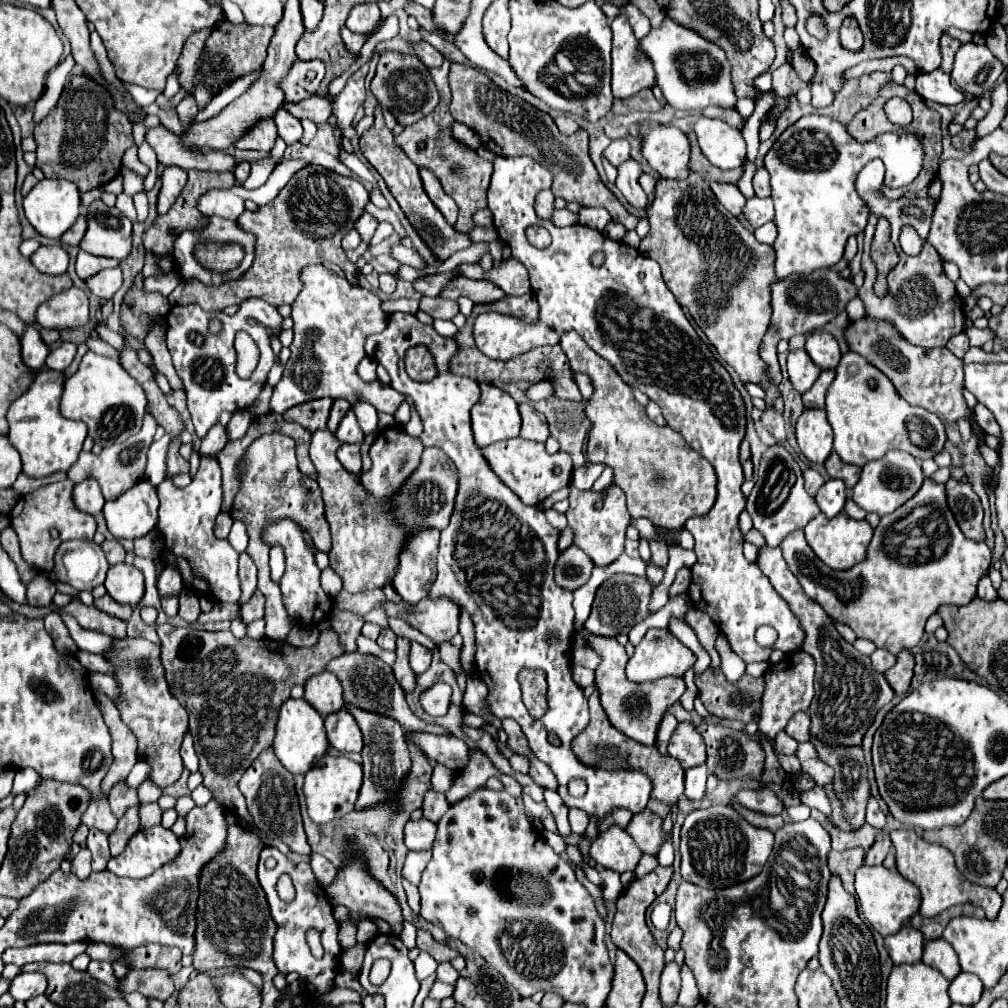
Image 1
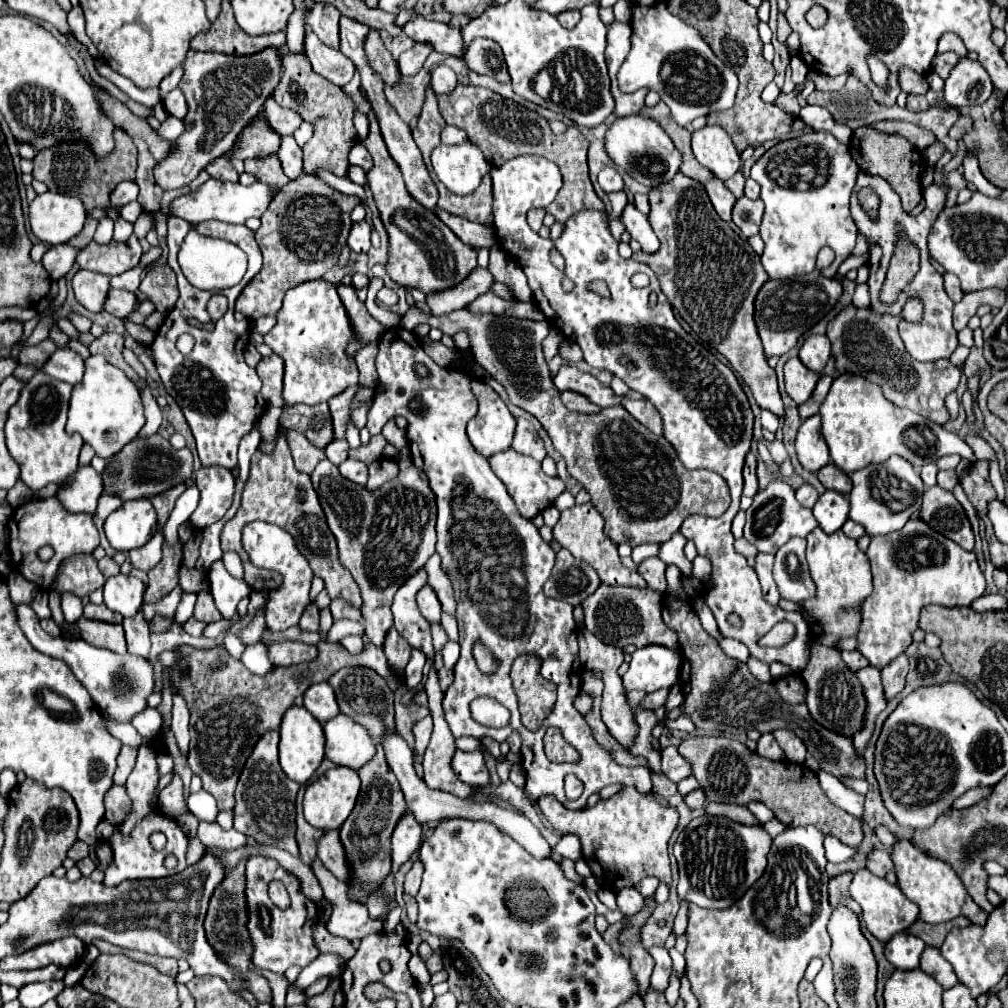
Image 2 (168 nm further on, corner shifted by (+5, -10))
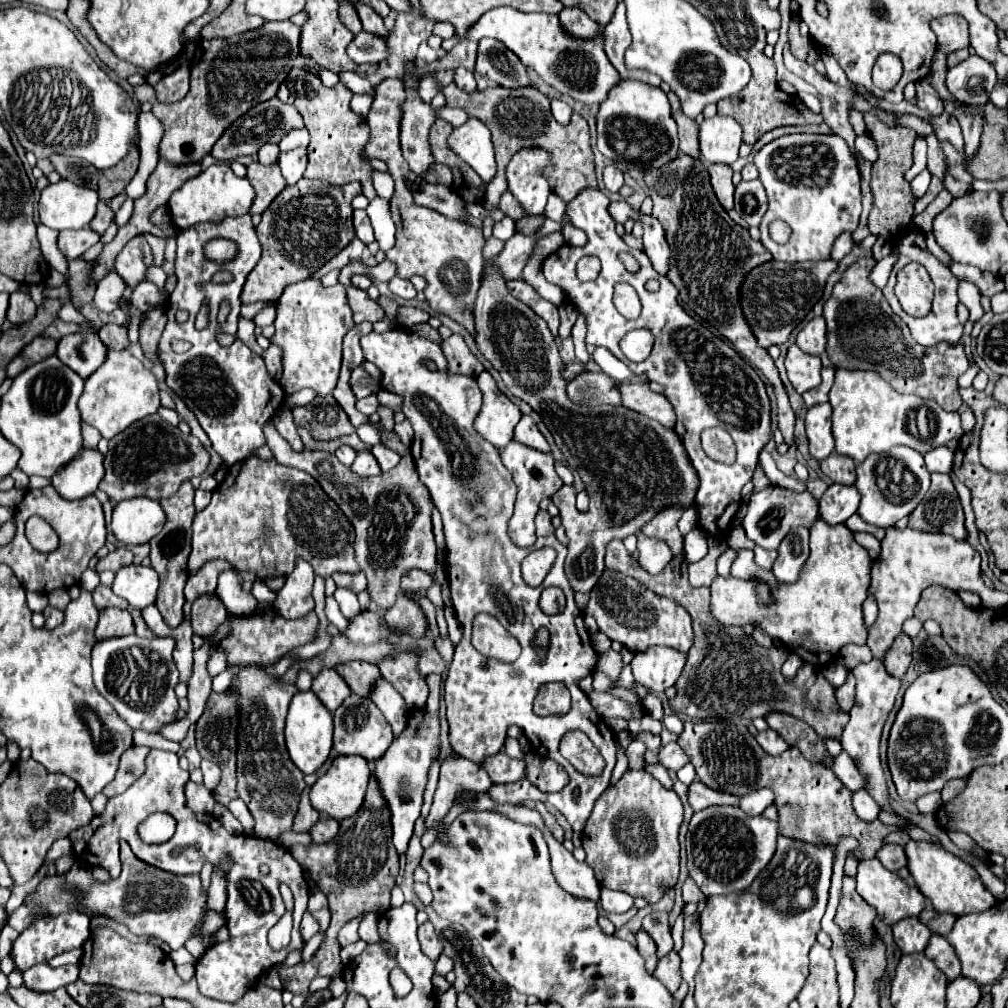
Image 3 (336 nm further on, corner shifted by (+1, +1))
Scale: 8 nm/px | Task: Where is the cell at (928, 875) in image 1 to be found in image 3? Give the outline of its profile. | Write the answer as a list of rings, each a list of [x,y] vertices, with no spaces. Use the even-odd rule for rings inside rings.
[[[909,841],[905,845],[905,855],[909,873],[913,875],[919,891],[931,901],[937,913],[951,913],[955,917],[961,917],[969,913],[987,911],[995,905],[995,897],[985,889],[979,873],[969,863],[949,853],[941,845],[929,841]]]

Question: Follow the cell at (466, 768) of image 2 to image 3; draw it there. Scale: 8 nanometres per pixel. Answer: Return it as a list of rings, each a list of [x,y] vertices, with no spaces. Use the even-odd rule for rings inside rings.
[[[495,753],[489,755],[481,761],[481,767],[489,773],[493,783],[513,783],[525,777],[523,761],[521,759],[511,759],[505,753]]]

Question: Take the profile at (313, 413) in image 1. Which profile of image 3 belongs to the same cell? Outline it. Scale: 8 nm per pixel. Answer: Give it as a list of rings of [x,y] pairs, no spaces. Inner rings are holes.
[[[317,395],[307,405],[295,405],[291,409],[295,425],[305,427],[315,439],[337,439],[341,435],[349,435],[355,427],[349,423],[345,411],[333,399],[333,395]]]

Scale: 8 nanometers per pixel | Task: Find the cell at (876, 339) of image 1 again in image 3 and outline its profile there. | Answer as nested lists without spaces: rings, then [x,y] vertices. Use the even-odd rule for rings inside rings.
[[[873,257],[859,259],[851,265],[833,287],[831,299],[825,303],[823,315],[829,329],[827,355],[833,367],[877,371],[895,391],[911,393],[921,399],[933,399],[945,411],[957,411],[961,407],[957,377],[969,369],[963,345],[921,347],[911,341],[907,325],[891,311],[883,293],[869,281],[867,275],[873,265]],[[943,371],[947,371],[947,375],[941,375]]]

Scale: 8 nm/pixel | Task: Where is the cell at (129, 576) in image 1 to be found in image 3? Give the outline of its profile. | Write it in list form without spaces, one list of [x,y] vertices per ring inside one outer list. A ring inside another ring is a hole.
[[[127,565],[121,567],[111,585],[113,593],[123,597],[131,607],[145,609],[155,601],[159,579],[153,567],[145,565]]]

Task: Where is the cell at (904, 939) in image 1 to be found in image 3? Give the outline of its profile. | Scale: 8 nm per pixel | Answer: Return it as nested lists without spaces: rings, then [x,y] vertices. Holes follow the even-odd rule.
[[[915,917],[915,919],[903,919],[893,925],[893,939],[901,953],[921,953],[927,947],[927,941],[931,937],[931,931]]]

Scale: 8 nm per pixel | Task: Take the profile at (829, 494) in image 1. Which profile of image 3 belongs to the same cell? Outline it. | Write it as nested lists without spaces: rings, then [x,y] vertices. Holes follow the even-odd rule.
[[[833,483],[827,487],[823,497],[819,499],[819,515],[829,525],[845,523],[859,507],[859,491],[851,485],[839,485]]]

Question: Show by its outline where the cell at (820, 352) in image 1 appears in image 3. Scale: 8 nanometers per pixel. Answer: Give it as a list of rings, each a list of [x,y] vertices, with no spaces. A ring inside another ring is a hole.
[[[823,317],[811,319],[797,335],[797,347],[809,355],[821,355],[827,347],[827,325]]]

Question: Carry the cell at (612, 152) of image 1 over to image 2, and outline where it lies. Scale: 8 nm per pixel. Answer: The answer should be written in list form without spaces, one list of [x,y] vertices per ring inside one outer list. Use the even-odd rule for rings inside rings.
[[[603,168],[599,172],[599,186],[603,188],[603,192],[611,194],[611,192],[619,192],[623,190],[623,178],[619,176],[619,172],[615,168]]]

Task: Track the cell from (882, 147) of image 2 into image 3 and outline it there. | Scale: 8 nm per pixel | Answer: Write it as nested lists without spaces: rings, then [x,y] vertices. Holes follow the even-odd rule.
[[[865,113],[865,123],[867,123],[867,135],[875,141],[877,153],[879,153],[871,171],[873,207],[869,213],[869,231],[879,237],[893,237],[895,233],[899,233],[899,229],[905,229],[913,217],[915,195],[911,191],[909,181],[905,181],[905,171],[913,165],[911,153],[913,153],[913,143],[915,143],[917,133],[903,125],[887,127],[871,113]]]

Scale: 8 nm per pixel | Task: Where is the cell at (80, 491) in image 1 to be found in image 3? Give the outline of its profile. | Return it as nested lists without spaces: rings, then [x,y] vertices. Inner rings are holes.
[[[81,449],[73,461],[63,465],[63,469],[51,477],[51,485],[63,499],[77,501],[93,495],[103,475],[103,455],[97,449]]]

